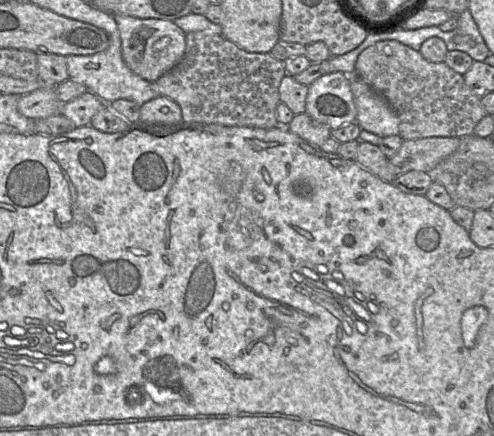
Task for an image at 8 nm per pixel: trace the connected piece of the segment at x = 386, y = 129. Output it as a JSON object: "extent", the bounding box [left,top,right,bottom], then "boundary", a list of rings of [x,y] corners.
{"extent":[349,76,399,138],"boundary":[[[357,76],[349,77],[359,126],[381,138],[398,135],[399,119],[387,101]]]}

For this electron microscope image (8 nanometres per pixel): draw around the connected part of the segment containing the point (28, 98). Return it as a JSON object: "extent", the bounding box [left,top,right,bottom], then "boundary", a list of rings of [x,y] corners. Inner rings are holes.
{"extent":[17,87,61,120],"boundary":[[[46,87],[21,96],[17,108],[23,116],[39,120],[60,114],[61,105],[54,87]]]}

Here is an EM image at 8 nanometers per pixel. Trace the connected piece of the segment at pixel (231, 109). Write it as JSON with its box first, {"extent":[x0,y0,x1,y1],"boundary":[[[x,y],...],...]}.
{"extent":[153,31,287,128],"boundary":[[[196,31],[186,34],[186,49],[182,60],[153,84],[160,95],[176,102],[182,113],[182,123],[222,124],[252,128],[275,128],[279,125],[276,107],[280,103],[279,86],[287,74],[284,61],[270,53],[250,53],[211,31]]]}

